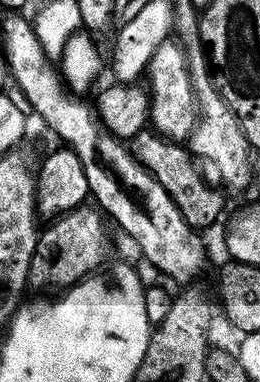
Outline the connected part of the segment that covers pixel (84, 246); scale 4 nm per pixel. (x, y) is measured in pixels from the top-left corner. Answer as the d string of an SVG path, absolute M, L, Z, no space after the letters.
M89 203L67 211L62 217L52 218L46 224L49 226L46 229L44 226L37 238L37 250L29 268L28 288L64 291L70 285L96 274L104 266L101 264L104 263L113 245L105 221L107 222L106 214Z

